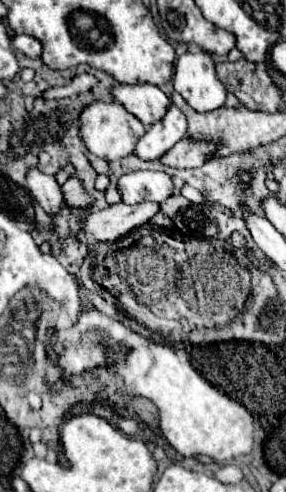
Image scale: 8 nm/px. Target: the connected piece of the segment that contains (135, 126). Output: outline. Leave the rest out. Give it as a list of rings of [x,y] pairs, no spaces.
[[[94,101],[94,103],[86,105],[86,109],[82,109],[78,121],[80,121],[78,135],[84,141],[86,149],[90,153],[94,153],[96,157],[108,159],[108,161],[122,159],[122,157],[134,153],[138,137],[144,135],[144,131],[146,131],[144,125],[132,113],[128,113],[118,101],[112,101],[112,103]]]

